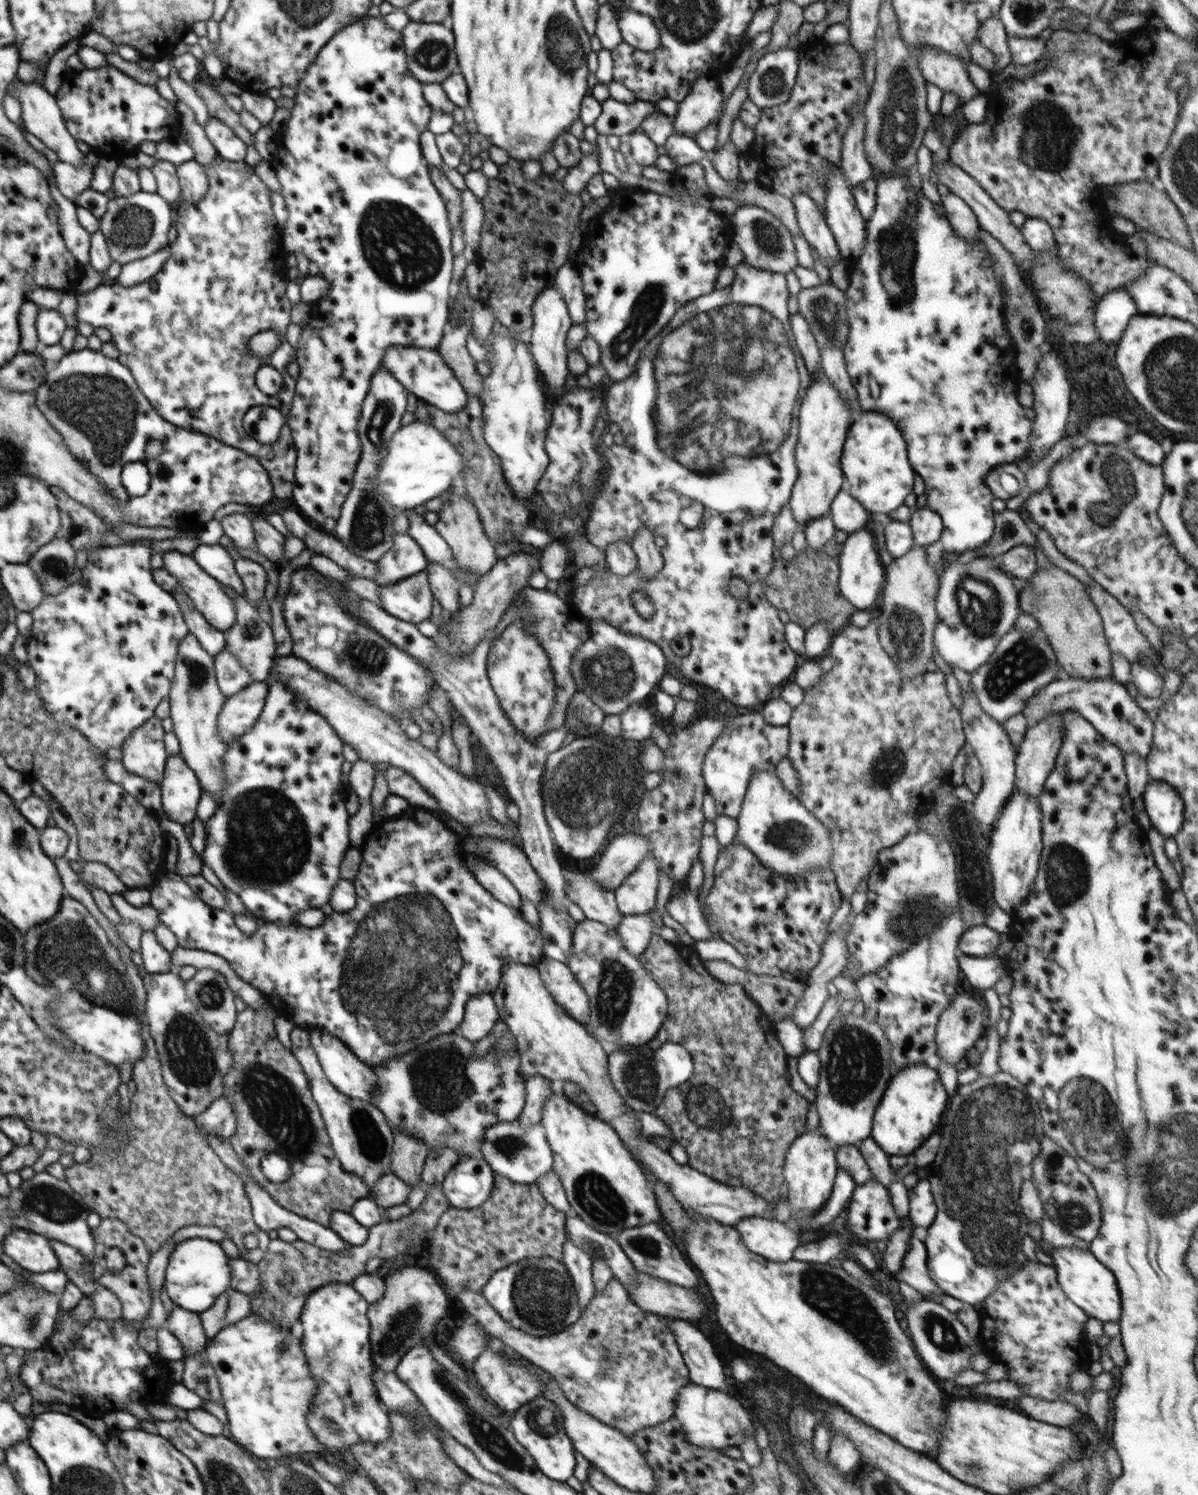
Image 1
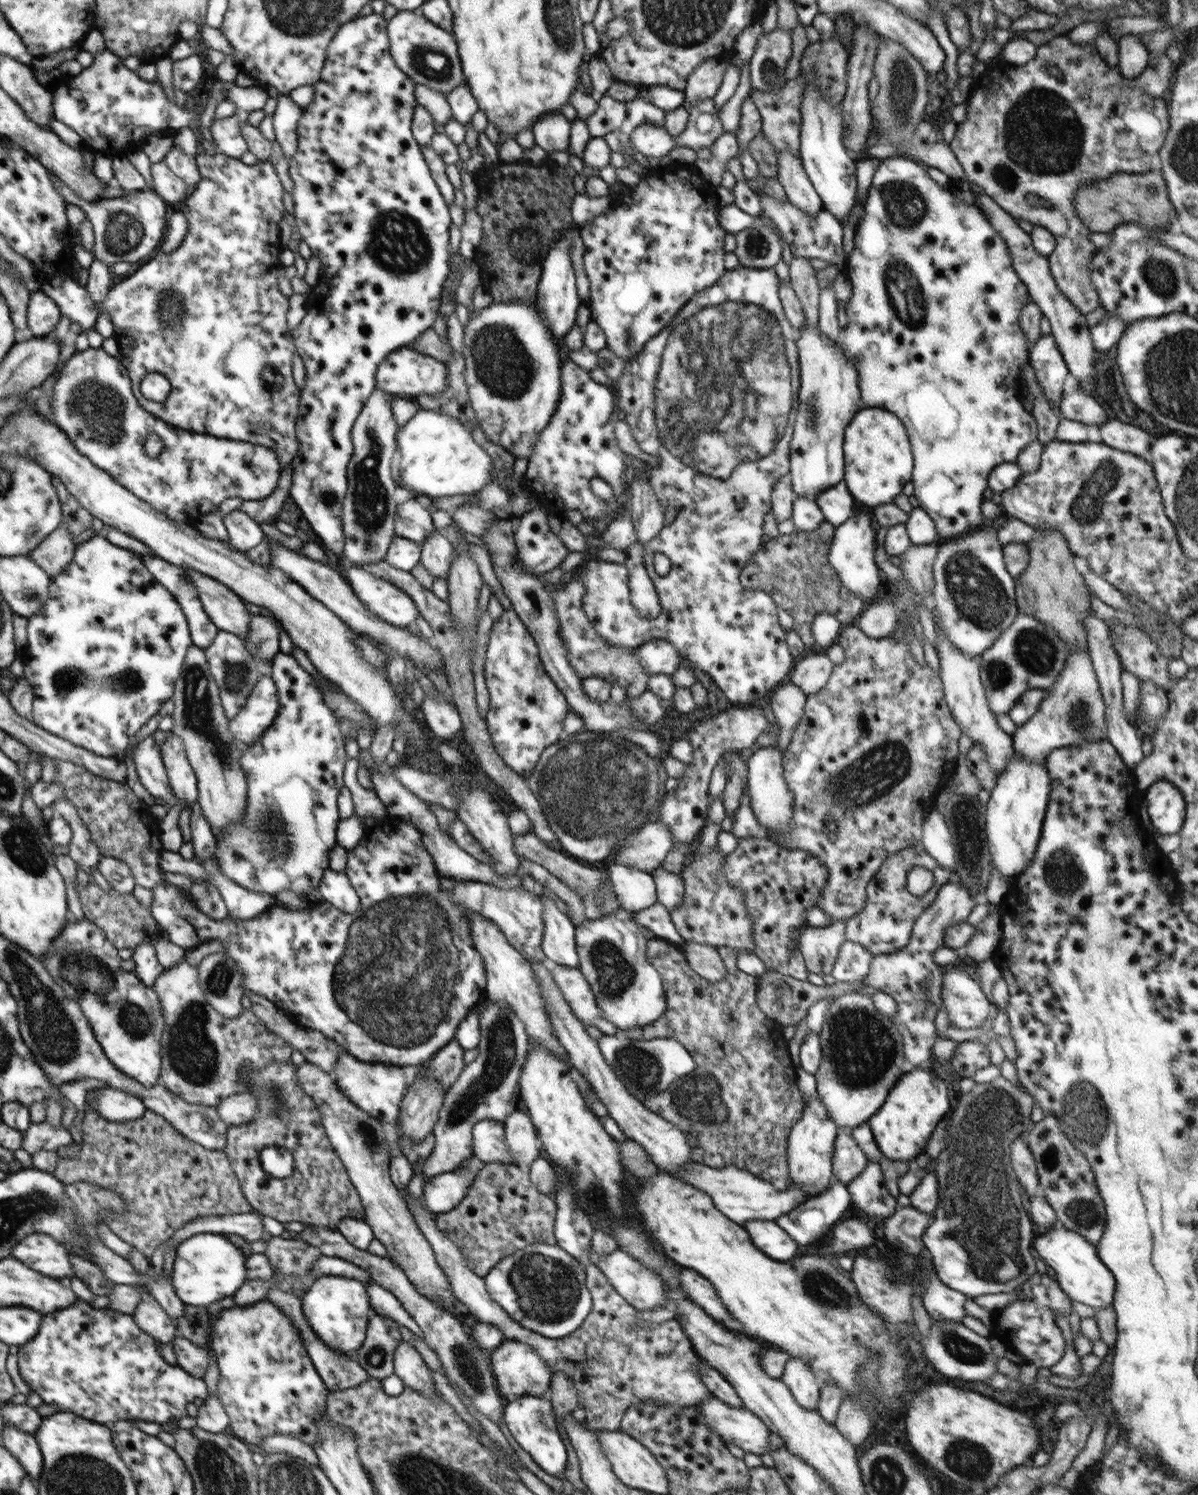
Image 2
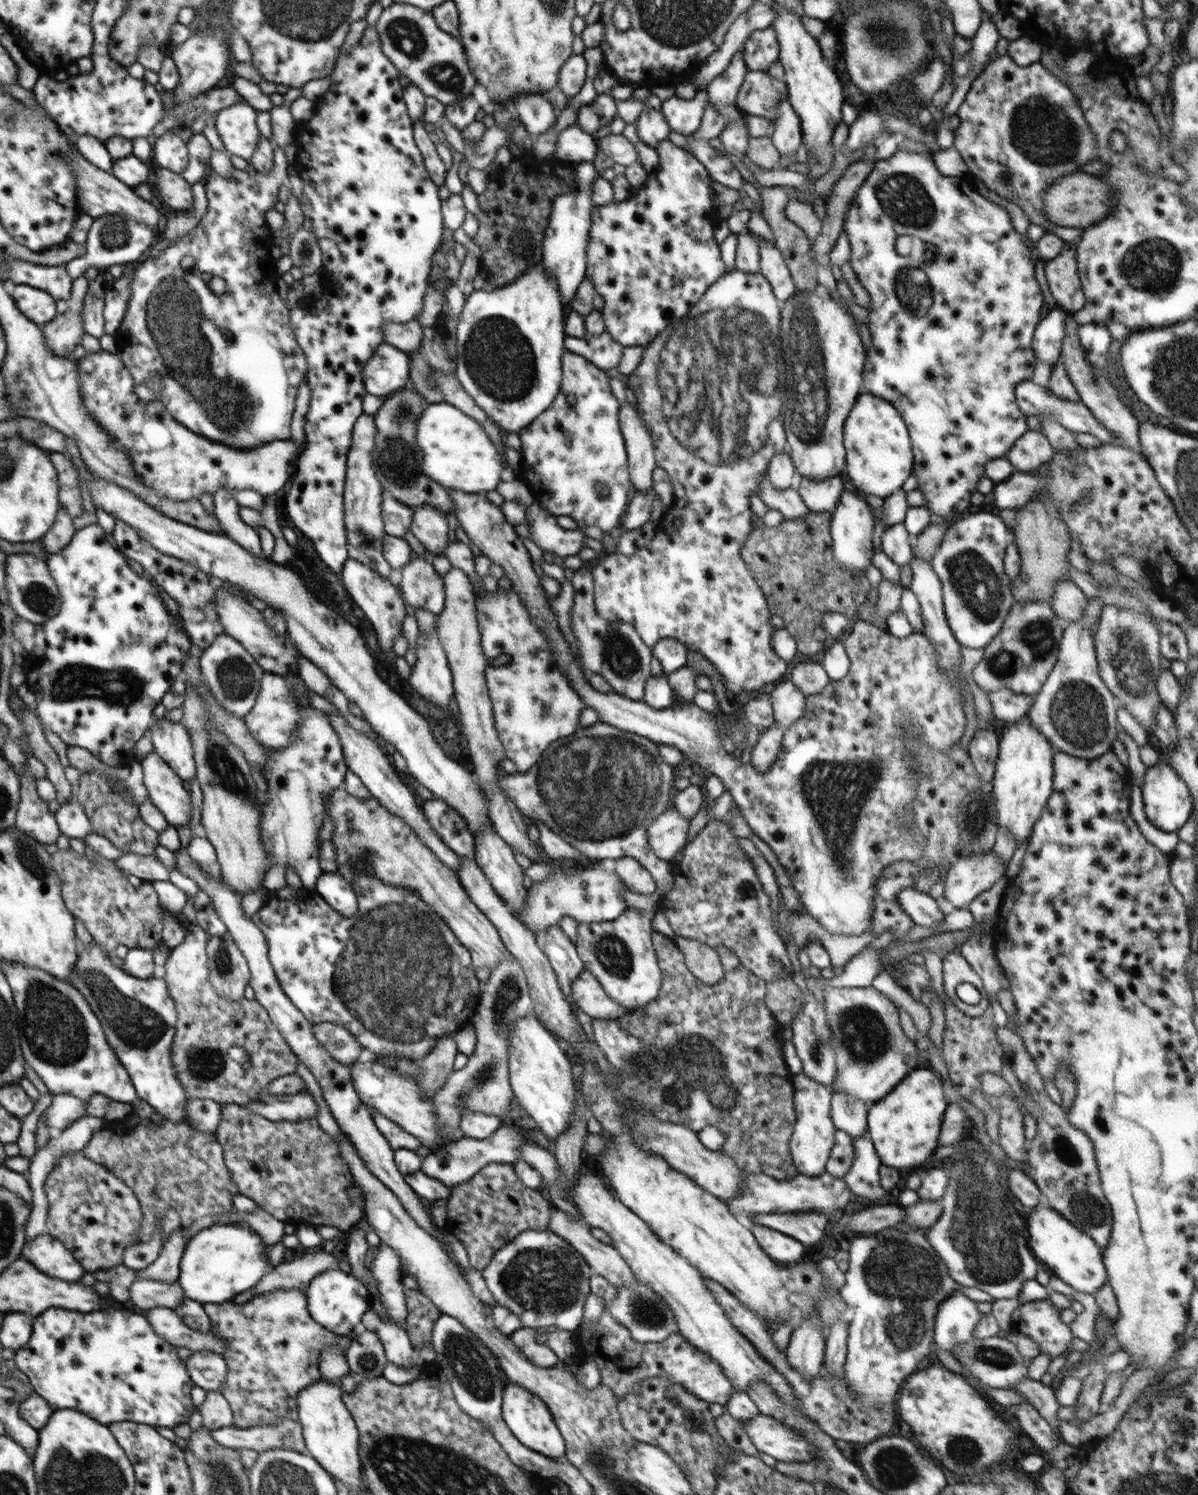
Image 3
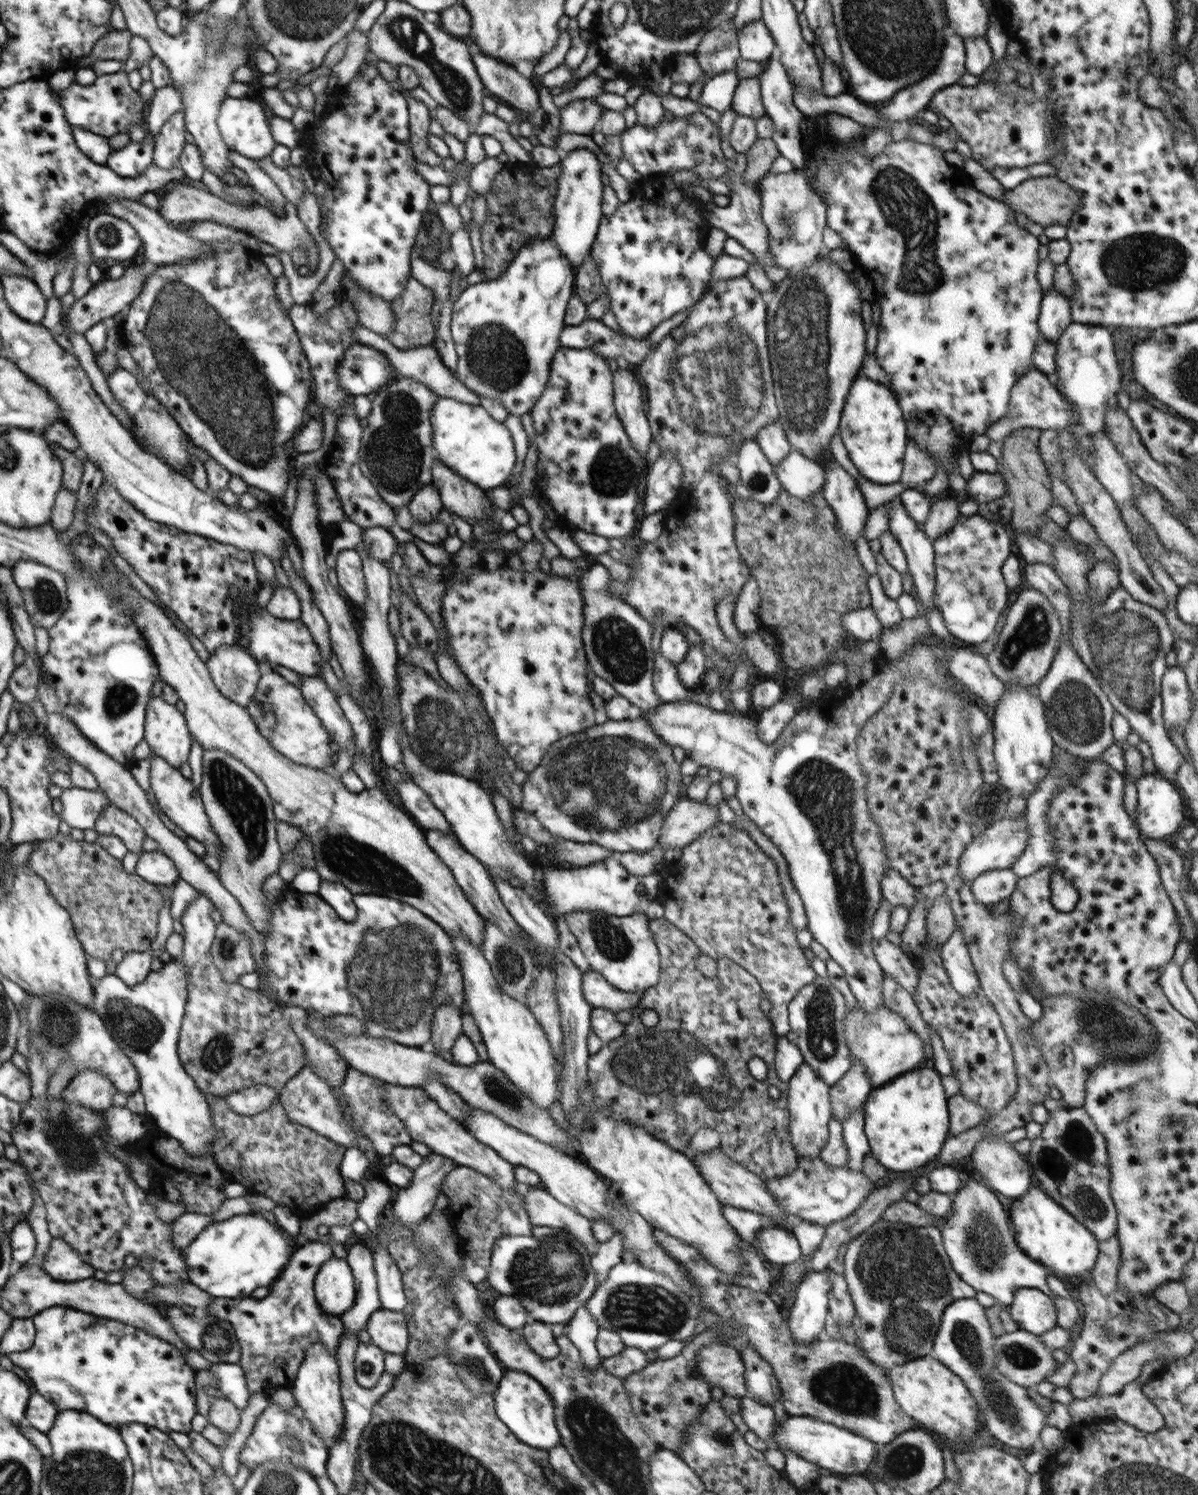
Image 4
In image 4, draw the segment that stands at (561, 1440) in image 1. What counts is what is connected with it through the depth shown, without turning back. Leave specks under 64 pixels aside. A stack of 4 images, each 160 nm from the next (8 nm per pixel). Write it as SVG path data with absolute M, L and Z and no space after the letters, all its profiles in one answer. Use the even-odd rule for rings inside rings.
M507 1370L493 1394L495 1411L498 1418L516 1435L518 1440L528 1446L549 1451L561 1442L561 1436L555 1421L555 1408L551 1396L534 1378L518 1372Z

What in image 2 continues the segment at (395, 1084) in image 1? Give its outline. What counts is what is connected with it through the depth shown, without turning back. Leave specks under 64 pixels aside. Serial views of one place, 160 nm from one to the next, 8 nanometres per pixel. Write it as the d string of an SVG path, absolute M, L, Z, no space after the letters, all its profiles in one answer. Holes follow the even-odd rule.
M452 1040L426 1063L428 1077L438 1079L442 1083L444 1095L464 1071L464 1066L466 1066L463 1062L464 1052L458 1041Z

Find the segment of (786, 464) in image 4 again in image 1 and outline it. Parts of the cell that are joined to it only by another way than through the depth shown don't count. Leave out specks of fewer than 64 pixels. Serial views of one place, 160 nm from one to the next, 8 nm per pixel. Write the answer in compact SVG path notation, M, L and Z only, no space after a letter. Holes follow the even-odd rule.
M847 487L834 497L829 514L837 530L848 534L865 528L868 522L868 511L848 492Z

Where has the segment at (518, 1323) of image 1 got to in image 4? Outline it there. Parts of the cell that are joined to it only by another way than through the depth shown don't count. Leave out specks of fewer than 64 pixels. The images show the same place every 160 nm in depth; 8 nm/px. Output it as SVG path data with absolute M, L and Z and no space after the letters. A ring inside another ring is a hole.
M534 1228L534 1234L518 1236L504 1234L495 1240L488 1267L488 1284L504 1296L520 1297L520 1304L528 1311L529 1322L568 1324L576 1316L582 1304L576 1299L580 1287L585 1283L584 1258L588 1251L576 1248L568 1234L556 1228Z

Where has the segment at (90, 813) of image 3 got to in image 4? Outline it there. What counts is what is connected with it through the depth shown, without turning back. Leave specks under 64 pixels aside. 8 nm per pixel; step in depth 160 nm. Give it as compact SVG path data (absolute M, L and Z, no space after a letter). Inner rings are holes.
M114 804L106 805L104 810L100 812L94 829L98 833L120 838L128 850L134 853L142 853L145 850L145 843L148 842L144 829L133 816Z

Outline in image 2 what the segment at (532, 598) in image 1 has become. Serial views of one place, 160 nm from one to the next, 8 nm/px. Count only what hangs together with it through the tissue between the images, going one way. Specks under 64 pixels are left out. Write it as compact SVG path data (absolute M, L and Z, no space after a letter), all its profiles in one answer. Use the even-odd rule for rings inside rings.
M573 577L564 588L560 587L551 592L551 596L555 601L556 619L560 623L560 635L562 635L562 641L567 650L569 663L581 680L588 677L614 675L615 684L624 689L627 698L638 698L646 692L649 677L639 665L639 658L635 653L637 648L612 645L600 637L600 634L592 627L592 623L588 621L586 611L584 611L586 589L580 583L580 579Z

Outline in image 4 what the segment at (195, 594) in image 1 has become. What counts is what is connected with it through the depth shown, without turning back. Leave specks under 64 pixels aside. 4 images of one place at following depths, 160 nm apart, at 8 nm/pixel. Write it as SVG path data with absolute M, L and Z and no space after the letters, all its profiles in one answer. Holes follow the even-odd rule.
M256 611L253 616L253 622L248 624L246 630L246 638L251 655L263 665L264 669L271 670L282 666L299 675L322 676L320 650L302 620L278 619L267 611Z

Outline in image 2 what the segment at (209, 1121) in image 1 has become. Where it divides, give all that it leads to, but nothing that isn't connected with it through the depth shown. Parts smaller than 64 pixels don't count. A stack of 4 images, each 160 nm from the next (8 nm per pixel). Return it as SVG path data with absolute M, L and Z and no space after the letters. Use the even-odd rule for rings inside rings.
M249 1091L238 1092L222 1100L216 1107L220 1121L229 1126L238 1126L252 1121L258 1114L258 1099Z

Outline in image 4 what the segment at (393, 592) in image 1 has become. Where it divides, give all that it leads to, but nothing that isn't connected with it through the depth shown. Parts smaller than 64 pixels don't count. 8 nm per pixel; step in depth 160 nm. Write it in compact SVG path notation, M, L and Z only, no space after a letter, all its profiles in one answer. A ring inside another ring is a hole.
M344 549L336 556L336 566L334 568L339 586L348 602L364 607L368 592L366 592L366 582L364 582L362 558L355 549Z

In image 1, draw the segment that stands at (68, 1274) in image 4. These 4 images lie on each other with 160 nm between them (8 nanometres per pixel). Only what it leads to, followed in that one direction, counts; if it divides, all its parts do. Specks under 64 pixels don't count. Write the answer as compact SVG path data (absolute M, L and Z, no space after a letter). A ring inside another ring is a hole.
M13 1228L4 1237L3 1253L30 1272L59 1270L59 1257L50 1240L30 1229Z

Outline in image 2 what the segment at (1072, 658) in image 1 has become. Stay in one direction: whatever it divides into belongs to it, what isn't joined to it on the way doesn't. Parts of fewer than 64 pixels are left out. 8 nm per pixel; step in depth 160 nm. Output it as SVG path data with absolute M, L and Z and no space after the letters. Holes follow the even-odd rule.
M1040 528L1039 535L1026 542L1030 553L1030 565L1015 579L1015 596L1020 613L1034 616L1064 641L1068 650L1083 650L1089 653L1086 643L1084 619L1092 610L1091 596L1084 578L1074 566L1075 556L1067 540L1055 528Z

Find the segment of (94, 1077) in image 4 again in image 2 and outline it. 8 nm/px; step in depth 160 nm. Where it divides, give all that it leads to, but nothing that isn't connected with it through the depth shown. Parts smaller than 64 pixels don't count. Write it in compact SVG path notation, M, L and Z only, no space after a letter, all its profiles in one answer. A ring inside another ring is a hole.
M46 1120L42 1123L31 1123L31 1126L23 1133L21 1148L28 1154L36 1154L39 1150L56 1150L59 1146L72 1144L72 1133L69 1133L60 1125L52 1127Z

